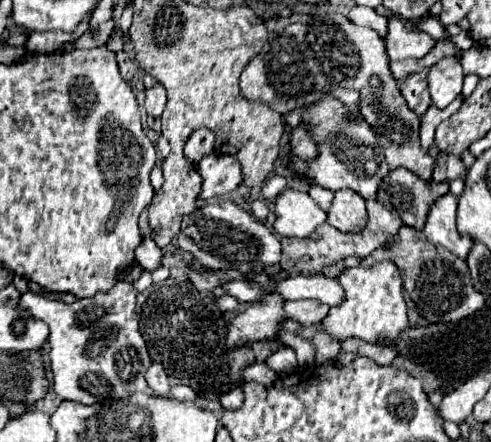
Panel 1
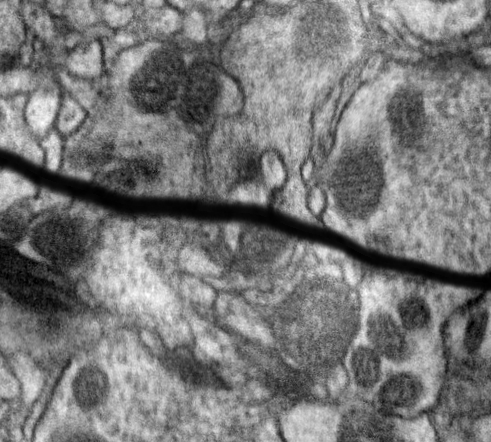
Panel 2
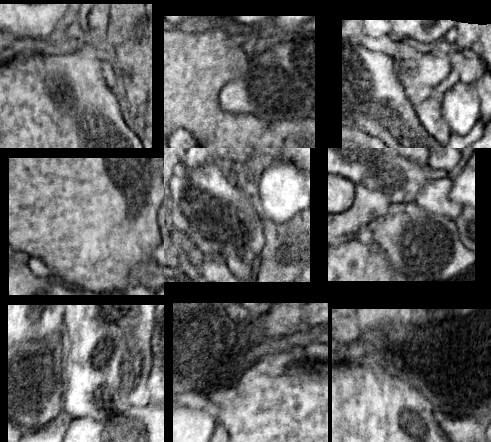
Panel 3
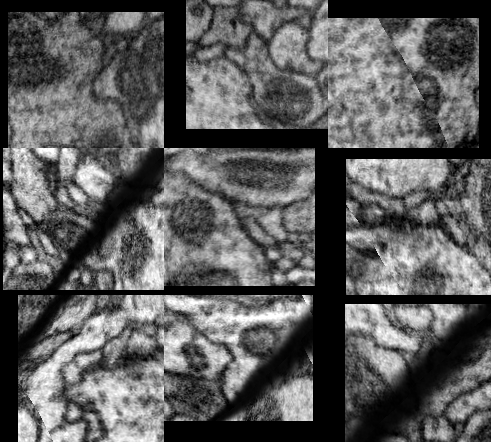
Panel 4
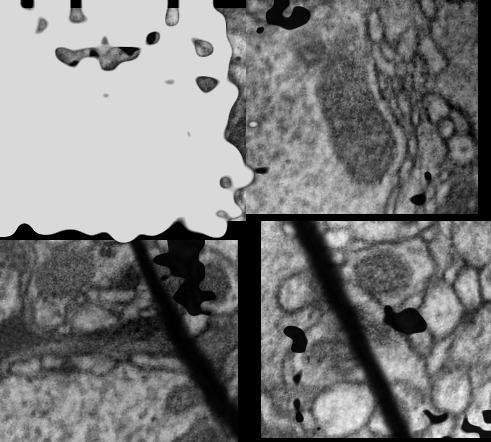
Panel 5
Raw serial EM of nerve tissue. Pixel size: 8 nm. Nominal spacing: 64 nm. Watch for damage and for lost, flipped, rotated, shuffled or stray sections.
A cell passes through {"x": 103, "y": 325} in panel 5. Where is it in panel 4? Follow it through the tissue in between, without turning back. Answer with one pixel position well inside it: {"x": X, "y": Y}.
{"x": 104, "y": 280}

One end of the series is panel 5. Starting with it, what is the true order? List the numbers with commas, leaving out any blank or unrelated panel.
5, 3, 1, 2, 4

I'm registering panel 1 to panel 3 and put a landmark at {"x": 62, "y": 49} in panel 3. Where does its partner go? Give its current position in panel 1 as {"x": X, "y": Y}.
{"x": 84, "y": 42}

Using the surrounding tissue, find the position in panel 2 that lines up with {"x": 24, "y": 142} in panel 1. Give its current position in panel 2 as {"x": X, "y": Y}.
{"x": 465, "y": 144}

